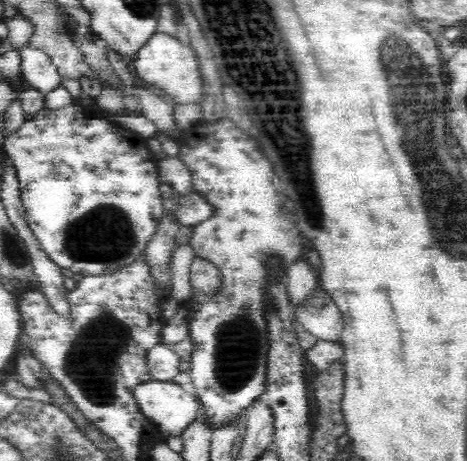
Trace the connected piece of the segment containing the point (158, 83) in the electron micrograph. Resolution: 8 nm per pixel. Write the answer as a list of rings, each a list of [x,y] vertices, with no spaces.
[[[157,32],[136,52],[136,58],[132,60],[132,68],[135,68],[134,73],[140,82],[151,85],[161,95],[169,94],[176,104],[193,104],[204,100],[201,92],[202,76],[197,72],[199,70],[197,58],[187,48],[187,44],[177,37]]]

